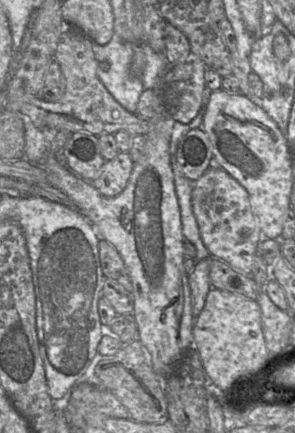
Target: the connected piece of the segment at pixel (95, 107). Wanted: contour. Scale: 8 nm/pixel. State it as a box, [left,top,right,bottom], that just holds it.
[21,20,150,136]

